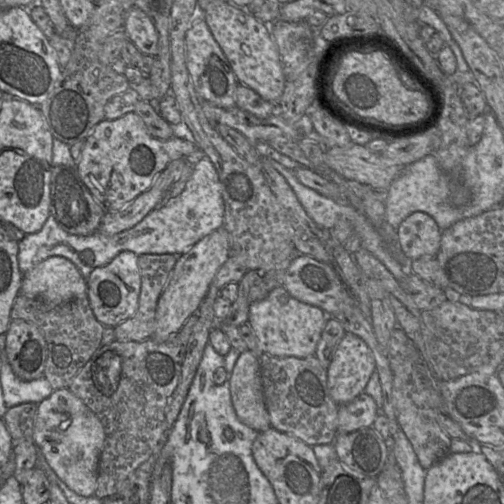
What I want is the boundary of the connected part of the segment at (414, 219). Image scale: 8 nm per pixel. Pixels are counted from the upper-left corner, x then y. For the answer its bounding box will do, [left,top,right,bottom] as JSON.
[396,212,442,261]

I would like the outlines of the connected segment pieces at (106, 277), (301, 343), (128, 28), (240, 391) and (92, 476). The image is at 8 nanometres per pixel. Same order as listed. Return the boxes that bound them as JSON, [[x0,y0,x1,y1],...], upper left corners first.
[[86,251,141,328],[247,286,328,358],[124,7,158,56],[228,350,270,432],[33,389,104,497]]

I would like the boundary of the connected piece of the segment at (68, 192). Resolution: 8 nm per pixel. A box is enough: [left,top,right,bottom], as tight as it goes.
[50,165,106,236]

